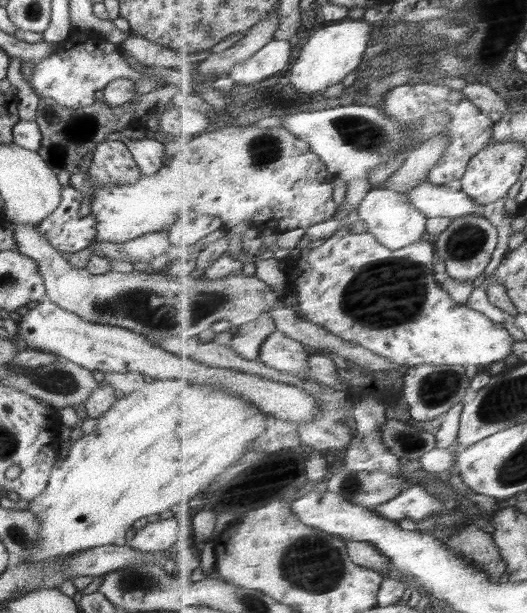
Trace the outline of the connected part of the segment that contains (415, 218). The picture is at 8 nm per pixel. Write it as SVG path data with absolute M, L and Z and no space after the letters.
M386 187L374 188L361 204L360 218L367 224L370 232L391 250L398 250L429 237L427 224L429 216L411 203L407 194Z

